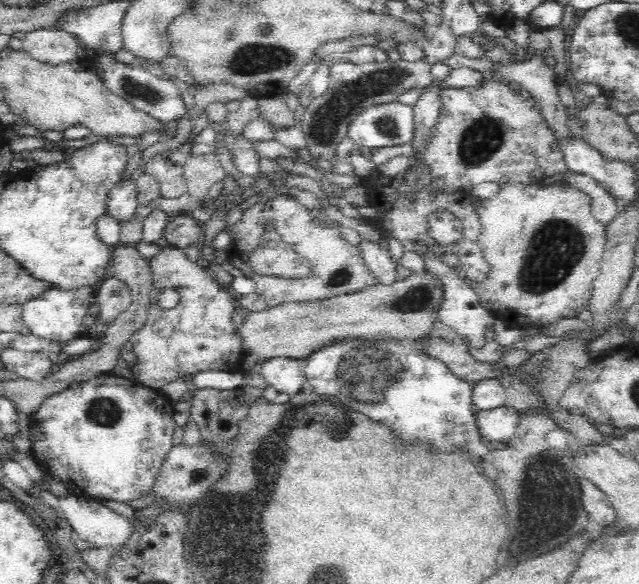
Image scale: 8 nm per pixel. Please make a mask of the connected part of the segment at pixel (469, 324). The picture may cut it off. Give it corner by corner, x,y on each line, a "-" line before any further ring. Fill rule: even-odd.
420,255
424,259
425,269
438,275
438,279
445,286
445,304
437,309
437,320
444,322
457,332
461,338
466,338
472,348
482,348
486,346
486,326
494,324
496,318
491,315
491,311
486,310
480,303
479,297
467,284
467,279
461,277
454,268
445,265
440,258
434,255

